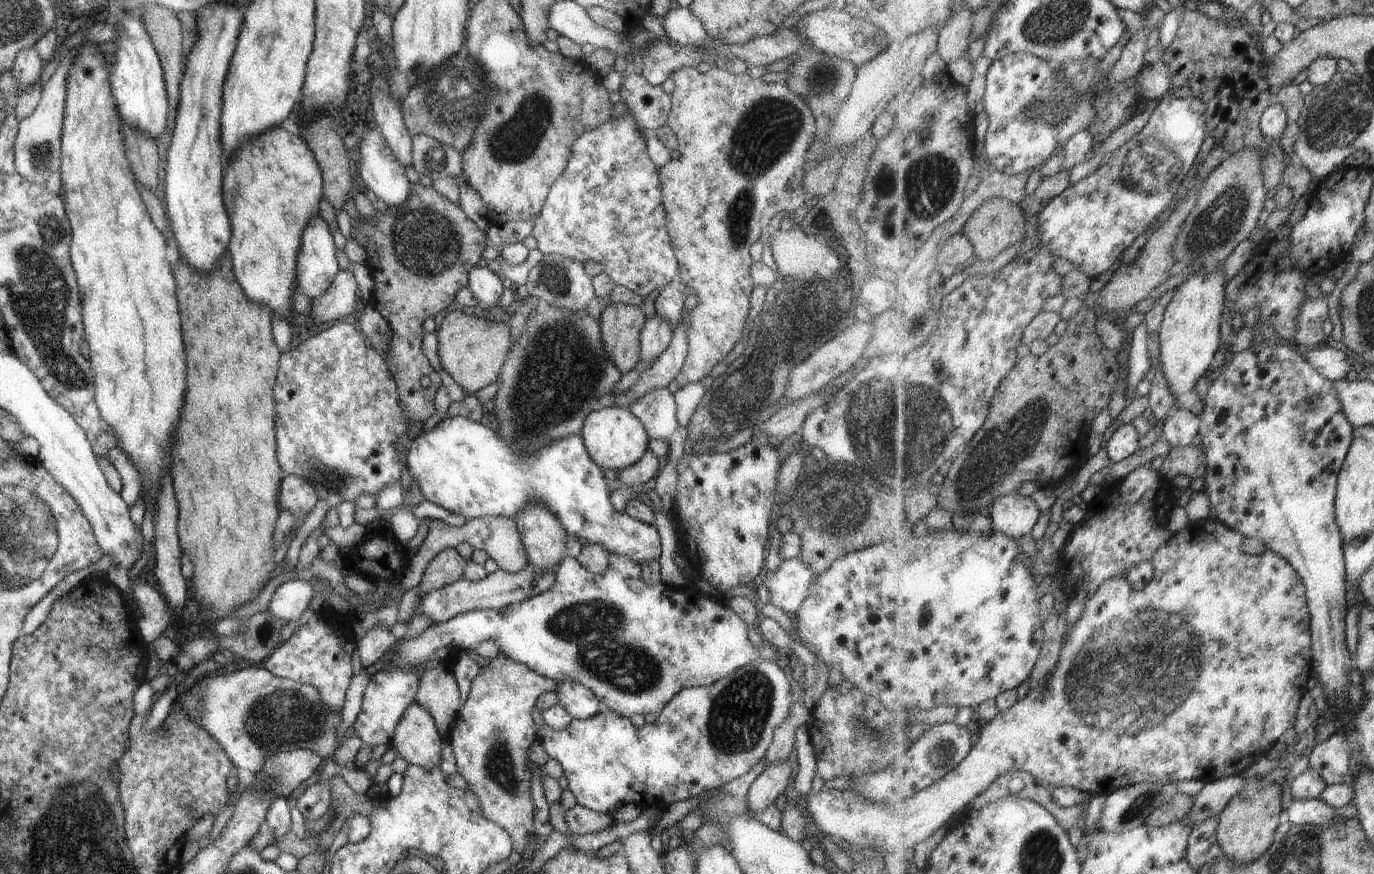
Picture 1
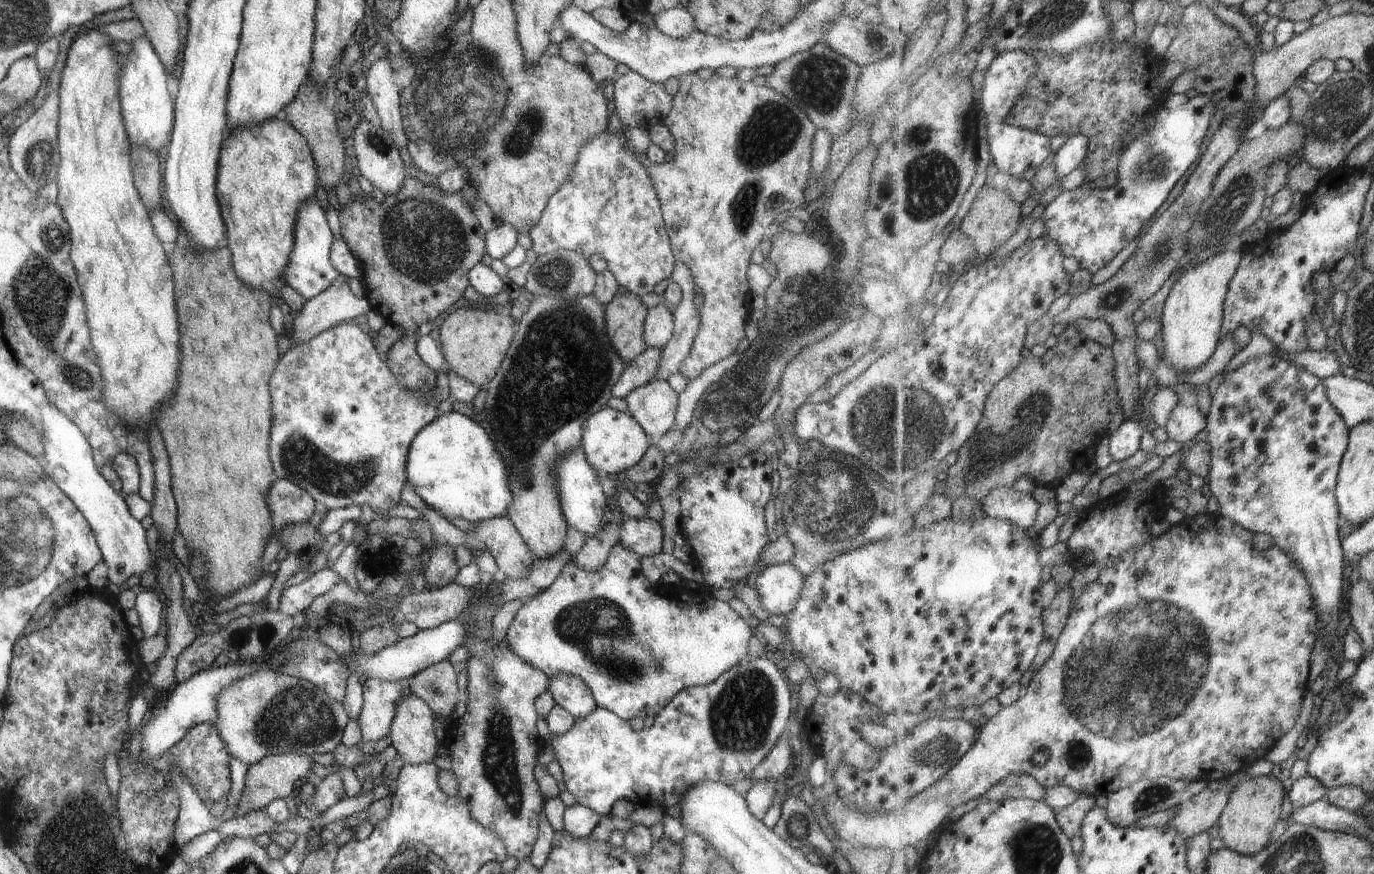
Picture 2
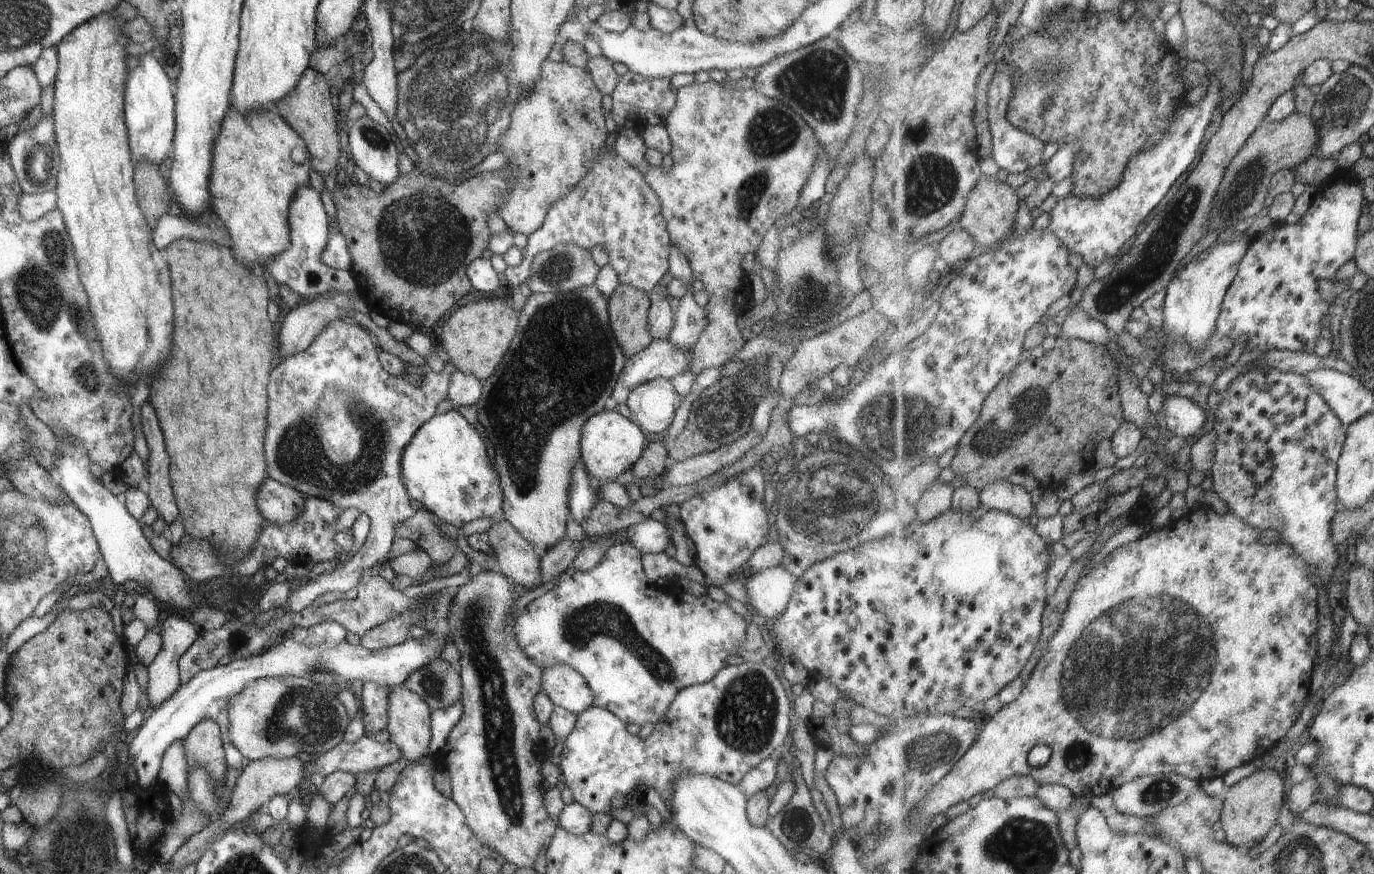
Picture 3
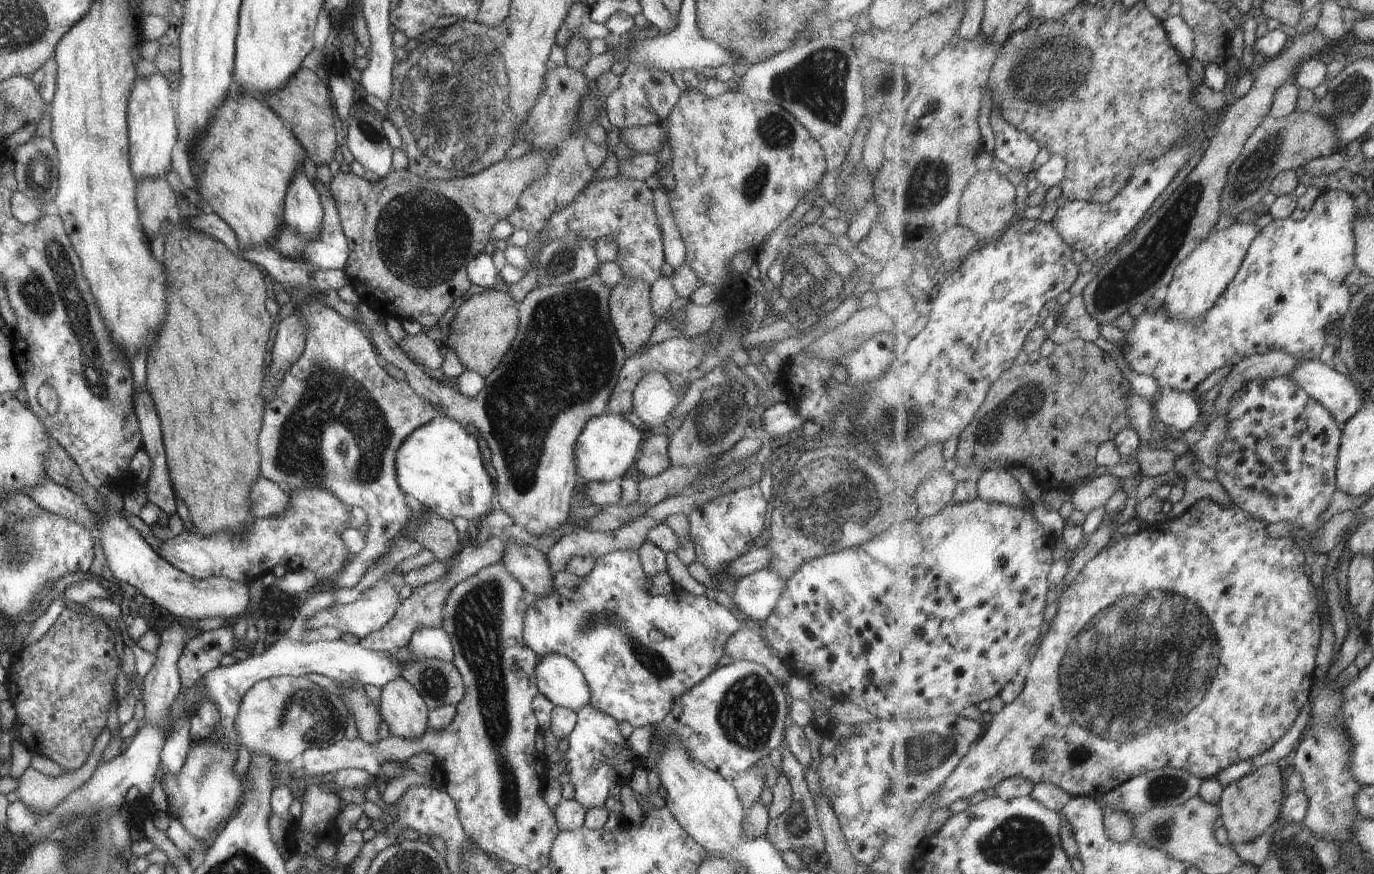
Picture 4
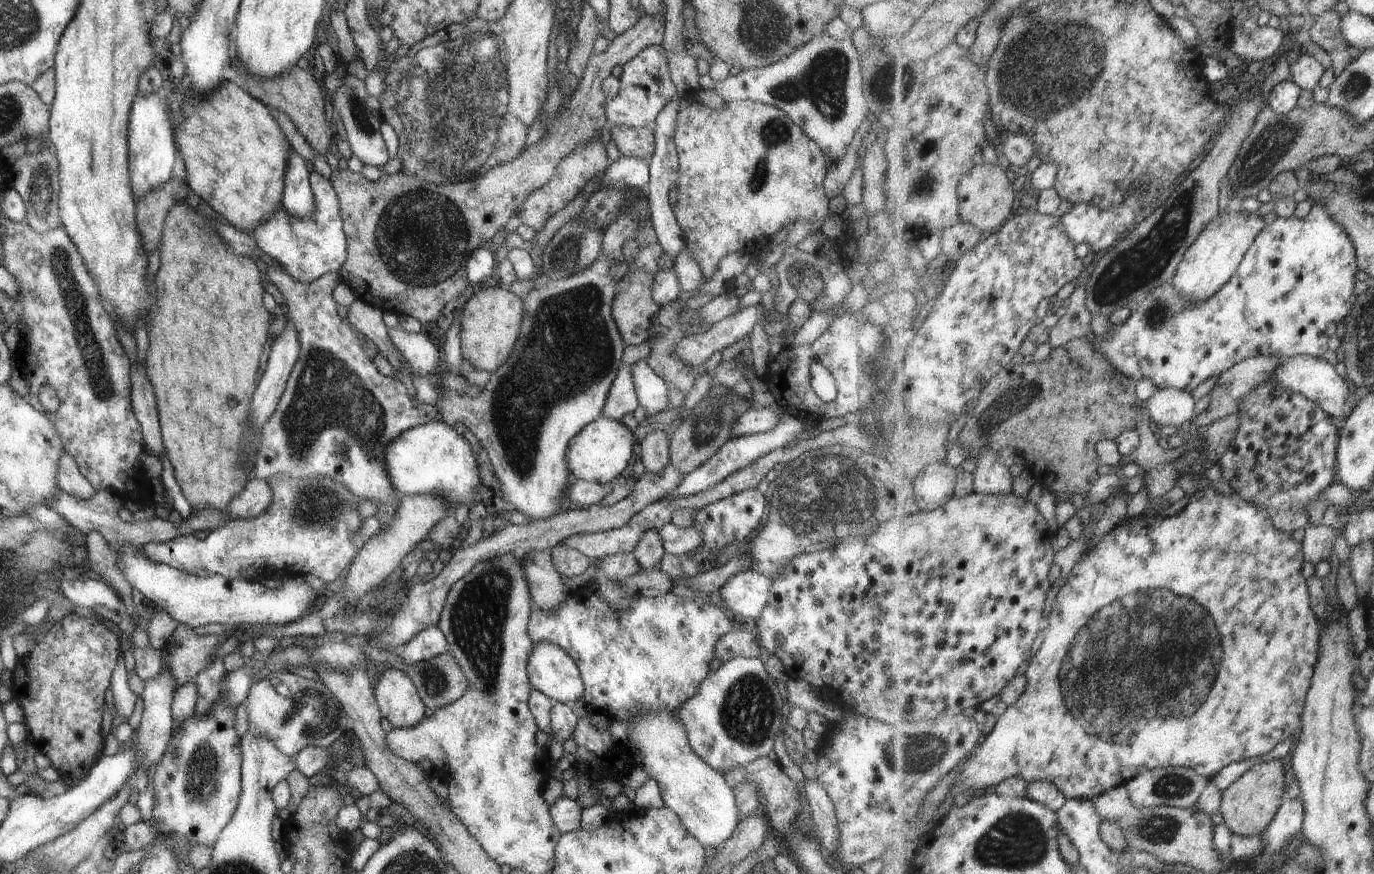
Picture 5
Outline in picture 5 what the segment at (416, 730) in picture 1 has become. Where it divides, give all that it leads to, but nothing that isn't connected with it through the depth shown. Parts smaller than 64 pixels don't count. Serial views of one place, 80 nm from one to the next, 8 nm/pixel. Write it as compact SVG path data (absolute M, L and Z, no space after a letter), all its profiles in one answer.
M385 666L373 683L381 716L392 728L409 728L424 717L424 704L411 679L399 669Z

